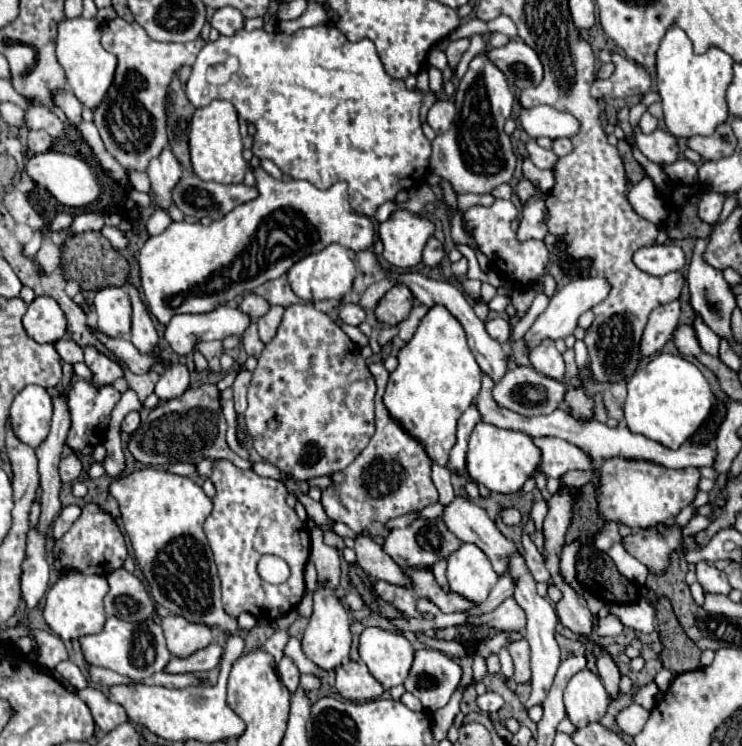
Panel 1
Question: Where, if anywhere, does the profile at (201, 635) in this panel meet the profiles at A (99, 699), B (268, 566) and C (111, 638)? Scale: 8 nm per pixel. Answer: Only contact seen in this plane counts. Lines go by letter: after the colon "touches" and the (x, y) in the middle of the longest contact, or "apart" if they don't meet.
A: apart
B: apart
C: touches (165, 640)

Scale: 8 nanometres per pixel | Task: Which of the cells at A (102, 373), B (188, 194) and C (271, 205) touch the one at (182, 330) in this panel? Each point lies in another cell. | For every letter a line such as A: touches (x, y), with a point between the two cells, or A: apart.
A: apart
B: apart
C: touches (196, 313)

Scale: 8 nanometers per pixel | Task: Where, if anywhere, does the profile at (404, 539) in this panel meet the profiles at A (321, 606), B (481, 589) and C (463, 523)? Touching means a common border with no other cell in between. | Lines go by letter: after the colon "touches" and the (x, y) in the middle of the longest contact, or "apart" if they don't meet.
A: apart
B: touches (453, 551)
C: touches (450, 530)

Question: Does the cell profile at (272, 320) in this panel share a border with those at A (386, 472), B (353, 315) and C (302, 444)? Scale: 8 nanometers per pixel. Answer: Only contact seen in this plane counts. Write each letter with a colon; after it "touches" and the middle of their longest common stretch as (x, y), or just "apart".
A: apart
B: apart
C: touches (278, 327)

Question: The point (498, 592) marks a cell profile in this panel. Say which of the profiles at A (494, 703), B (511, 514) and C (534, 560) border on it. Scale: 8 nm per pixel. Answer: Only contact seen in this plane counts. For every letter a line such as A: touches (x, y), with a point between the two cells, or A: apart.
A: apart
B: apart
C: apart

